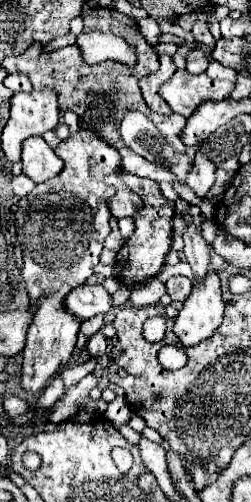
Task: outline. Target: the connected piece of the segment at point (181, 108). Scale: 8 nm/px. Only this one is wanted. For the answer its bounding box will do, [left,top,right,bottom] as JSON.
[159,70,235,118]

